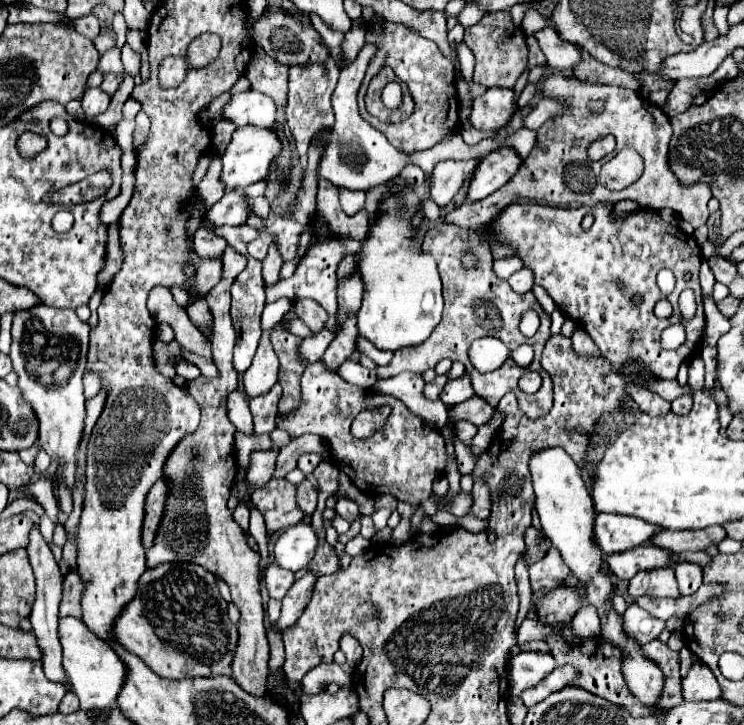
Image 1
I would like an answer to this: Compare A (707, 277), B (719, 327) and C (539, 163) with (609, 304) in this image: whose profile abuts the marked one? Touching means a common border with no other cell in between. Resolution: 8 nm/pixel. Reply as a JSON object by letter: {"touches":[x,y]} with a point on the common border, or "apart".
{"A":{"touches":[699,277]},"B":{"touches":[704,317]},"C":{"touches":[545,203]}}

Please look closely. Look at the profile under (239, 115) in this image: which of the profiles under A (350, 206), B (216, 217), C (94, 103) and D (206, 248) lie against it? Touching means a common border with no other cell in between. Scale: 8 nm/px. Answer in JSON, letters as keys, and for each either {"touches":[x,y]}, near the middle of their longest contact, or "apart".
{"A":"apart","B":"apart","C":"apart","D":"apart"}

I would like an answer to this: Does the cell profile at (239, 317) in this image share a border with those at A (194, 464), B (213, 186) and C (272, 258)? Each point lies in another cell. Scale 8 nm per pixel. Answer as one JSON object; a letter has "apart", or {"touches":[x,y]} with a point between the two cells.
{"A":{"touches":[232,319]},"B":"apart","C":{"touches":[262,273]}}

